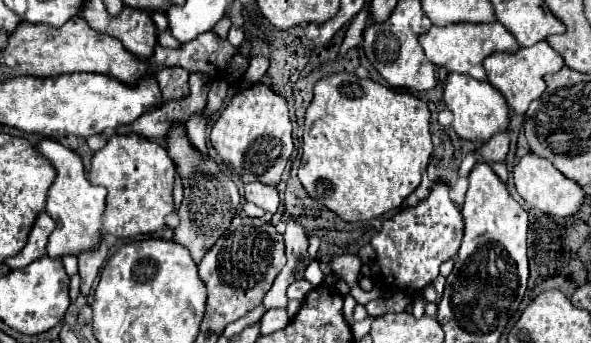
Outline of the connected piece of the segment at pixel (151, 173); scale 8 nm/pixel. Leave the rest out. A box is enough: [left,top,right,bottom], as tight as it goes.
[88,133,174,239]

